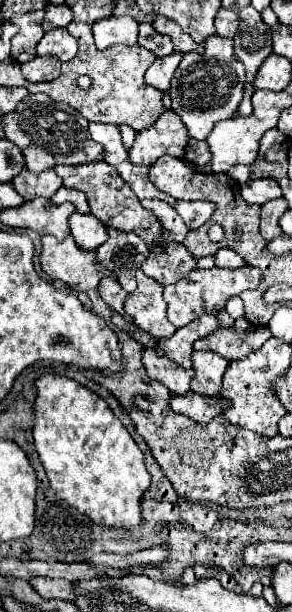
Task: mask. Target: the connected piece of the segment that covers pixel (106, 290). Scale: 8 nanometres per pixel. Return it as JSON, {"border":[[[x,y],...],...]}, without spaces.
{"border":[[[110,276],[102,278],[102,282],[98,284],[98,292],[100,292],[100,296],[104,298],[104,302],[106,302],[114,312],[122,314],[122,316],[130,322],[130,316],[124,312],[124,300],[126,300],[126,294],[128,294],[128,292],[126,292],[114,278],[110,278]]]}

